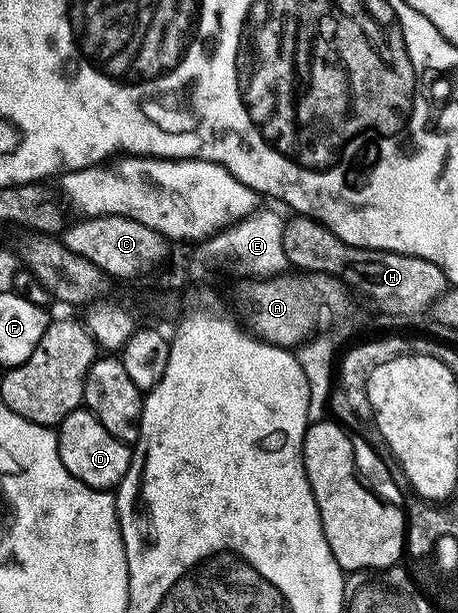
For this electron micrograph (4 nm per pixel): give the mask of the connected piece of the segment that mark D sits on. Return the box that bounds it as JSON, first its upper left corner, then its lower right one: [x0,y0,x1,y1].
[57,406,132,489]

